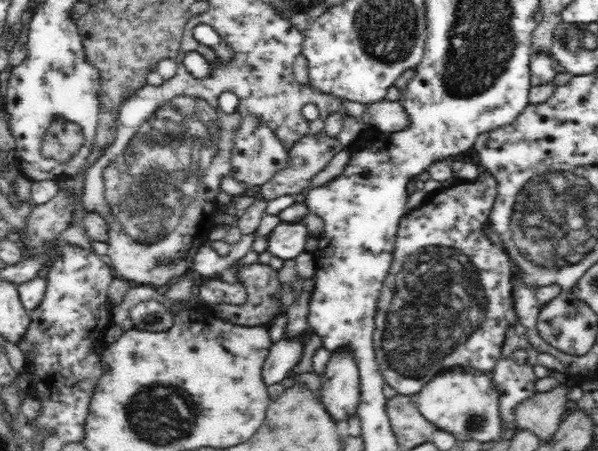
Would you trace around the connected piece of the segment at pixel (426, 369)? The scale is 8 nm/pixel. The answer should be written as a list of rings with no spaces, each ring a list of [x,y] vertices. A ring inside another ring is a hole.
[[[483,171],[474,180],[457,180],[452,186],[443,188],[441,193],[433,195],[427,203],[423,203],[419,209],[411,209],[409,213],[402,214],[401,220],[398,222],[397,239],[394,246],[392,265],[386,275],[385,281],[382,284],[383,289],[377,304],[377,313],[375,317],[376,329],[373,332],[374,350],[376,354],[376,361],[380,366],[380,372],[383,379],[391,387],[395,388],[397,394],[402,396],[412,396],[419,393],[426,383],[441,369],[449,369],[455,365],[465,365],[469,369],[485,370],[485,372],[492,372],[495,370],[497,361],[501,358],[501,346],[505,339],[503,324],[504,319],[509,311],[509,299],[512,295],[512,276],[515,272],[511,269],[510,258],[506,256],[503,248],[491,243],[484,233],[484,226],[489,223],[490,209],[493,207],[494,198],[497,193],[497,180],[488,172]],[[497,299],[501,301],[501,319],[503,321],[485,321],[485,313],[487,313],[487,301]]]

